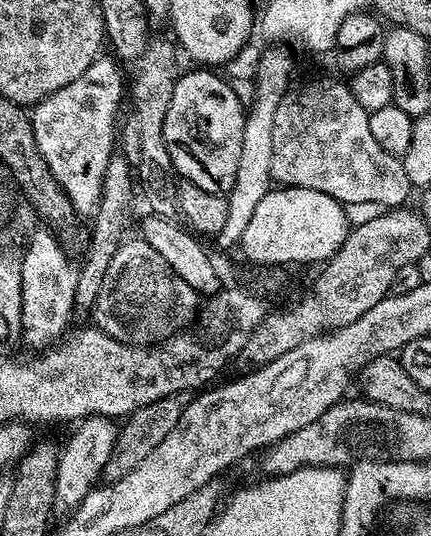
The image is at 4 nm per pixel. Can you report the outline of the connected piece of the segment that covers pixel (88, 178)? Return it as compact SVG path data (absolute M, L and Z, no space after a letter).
M94 60L76 82L68 82L68 86L56 90L56 94L33 105L30 112L36 146L40 146L40 154L44 154L48 170L52 170L52 178L56 178L82 218L89 217L98 207L105 167L116 152L118 103L124 100L124 72L110 60Z

